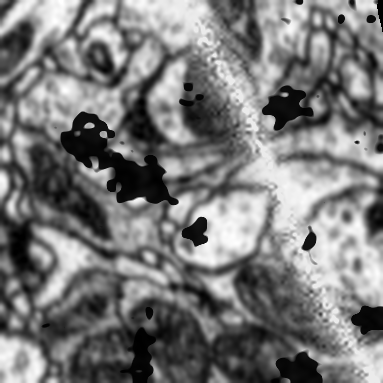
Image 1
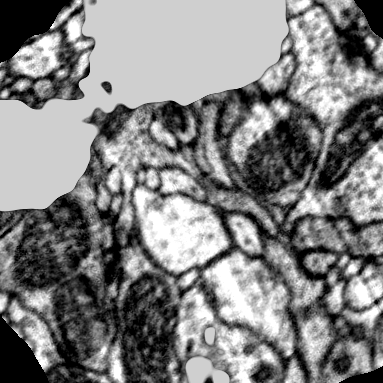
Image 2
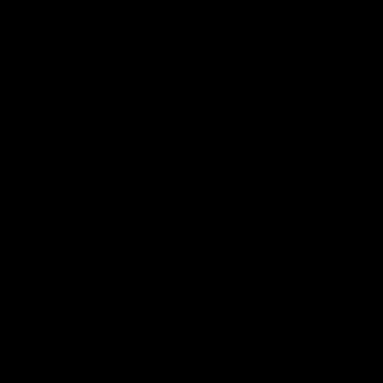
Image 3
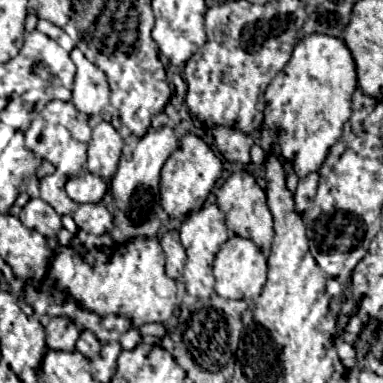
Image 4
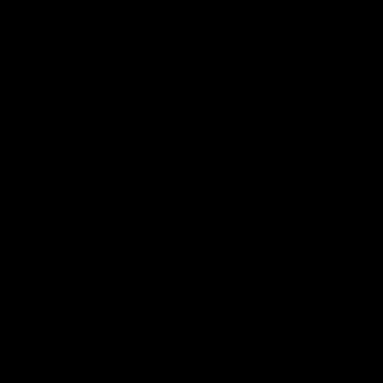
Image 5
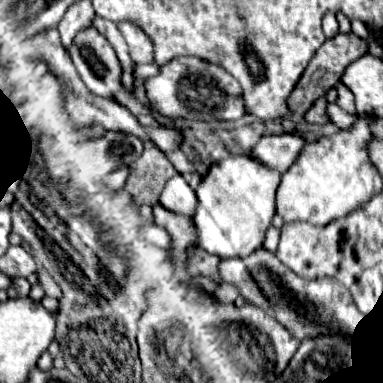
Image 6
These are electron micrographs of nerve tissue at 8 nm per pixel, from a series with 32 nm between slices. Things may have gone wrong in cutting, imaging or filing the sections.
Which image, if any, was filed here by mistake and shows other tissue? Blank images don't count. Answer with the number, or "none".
4

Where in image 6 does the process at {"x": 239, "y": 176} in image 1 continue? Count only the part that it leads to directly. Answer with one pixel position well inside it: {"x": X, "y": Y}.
{"x": 282, "y": 150}

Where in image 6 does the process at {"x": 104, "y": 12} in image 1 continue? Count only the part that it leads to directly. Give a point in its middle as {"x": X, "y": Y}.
{"x": 80, "y": 17}

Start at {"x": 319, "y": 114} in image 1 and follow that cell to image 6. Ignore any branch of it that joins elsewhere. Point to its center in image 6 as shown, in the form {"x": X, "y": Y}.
{"x": 317, "y": 115}

